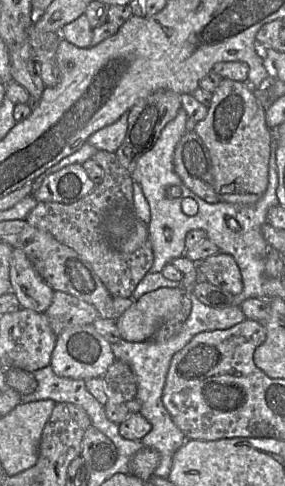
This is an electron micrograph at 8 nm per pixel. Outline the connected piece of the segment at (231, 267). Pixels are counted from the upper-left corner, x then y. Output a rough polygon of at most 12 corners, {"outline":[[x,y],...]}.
{"outline":[[220,252],[194,263],[200,280],[233,296],[242,276],[233,256]]}

